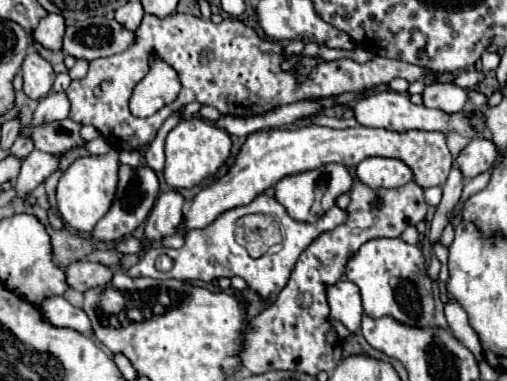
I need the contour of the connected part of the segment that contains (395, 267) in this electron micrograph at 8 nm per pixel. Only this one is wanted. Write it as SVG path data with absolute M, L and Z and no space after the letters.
M372 239L364 243L356 255L346 263L346 277L358 285L362 293L362 307L366 315L394 317L402 325L414 325L426 329L434 321L434 295L432 279L426 273L424 255L416 245L396 239Z

